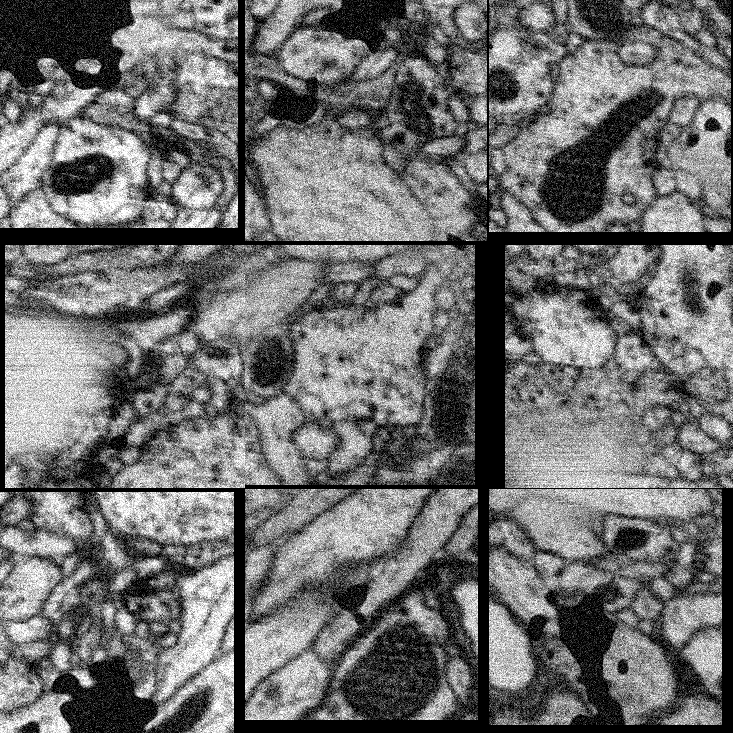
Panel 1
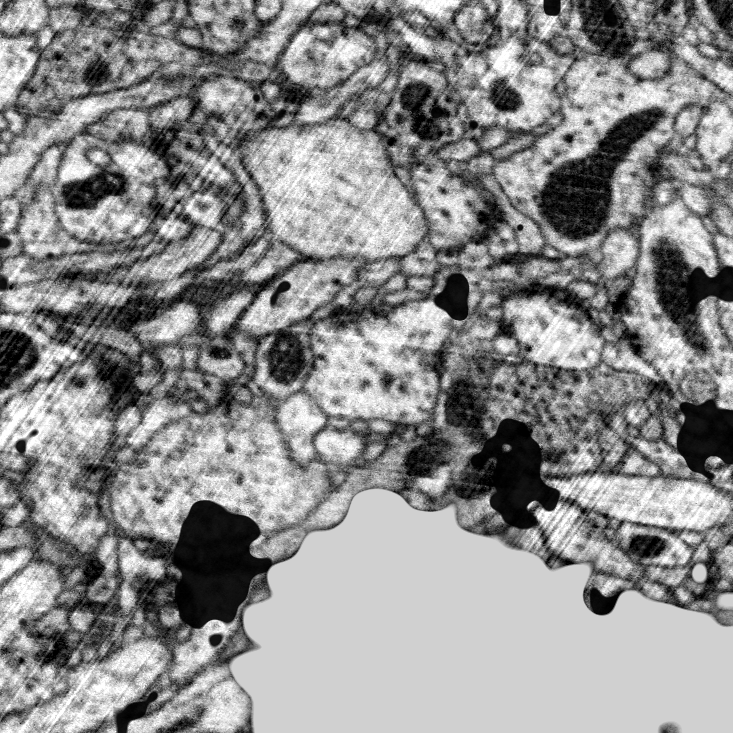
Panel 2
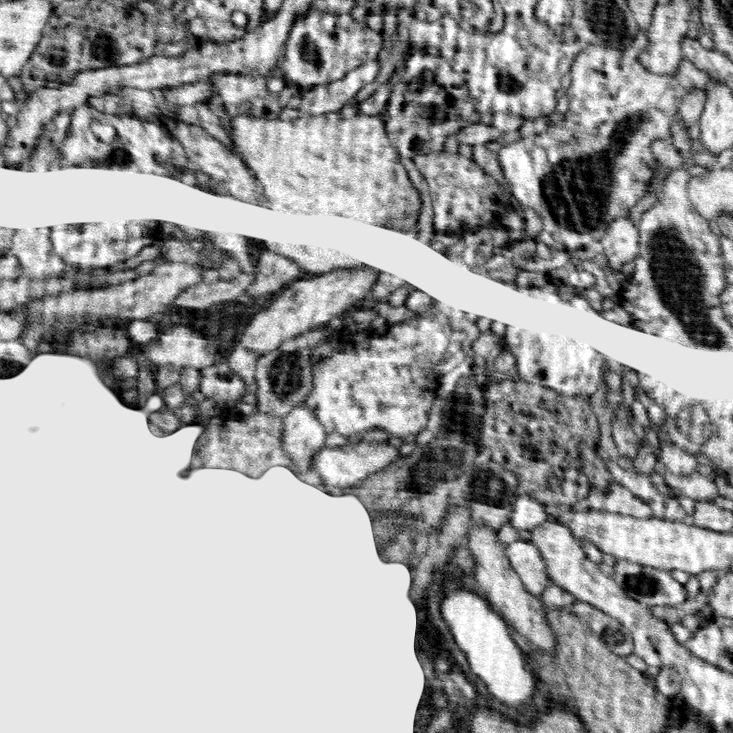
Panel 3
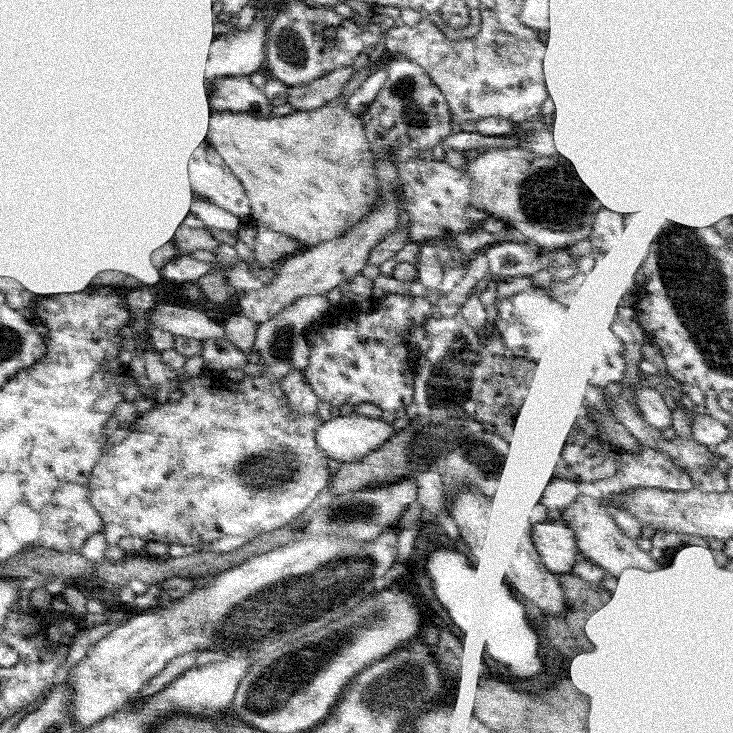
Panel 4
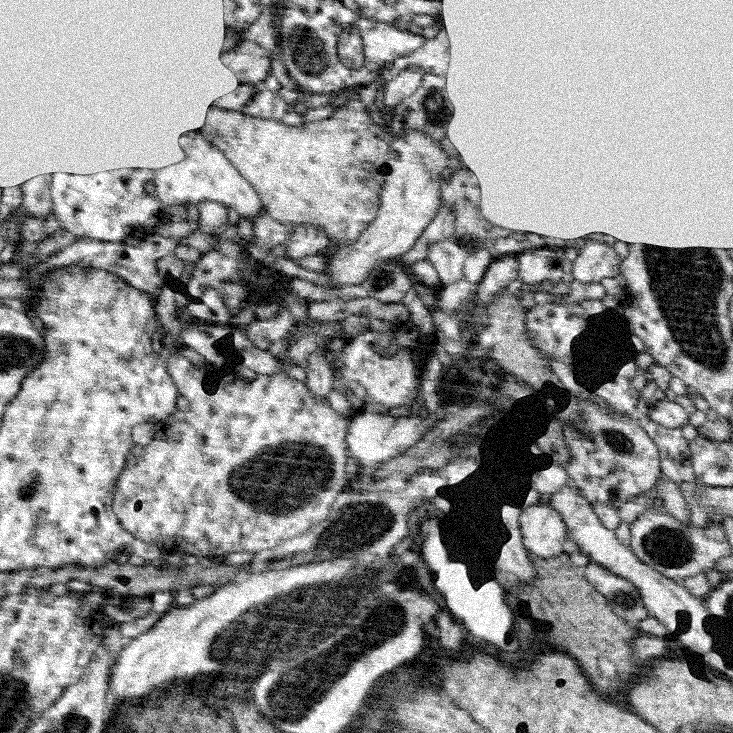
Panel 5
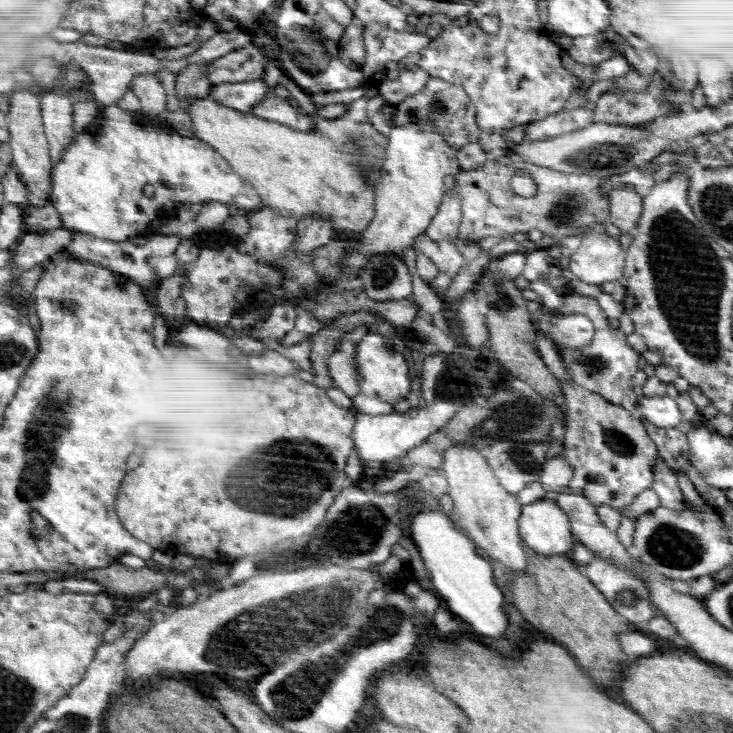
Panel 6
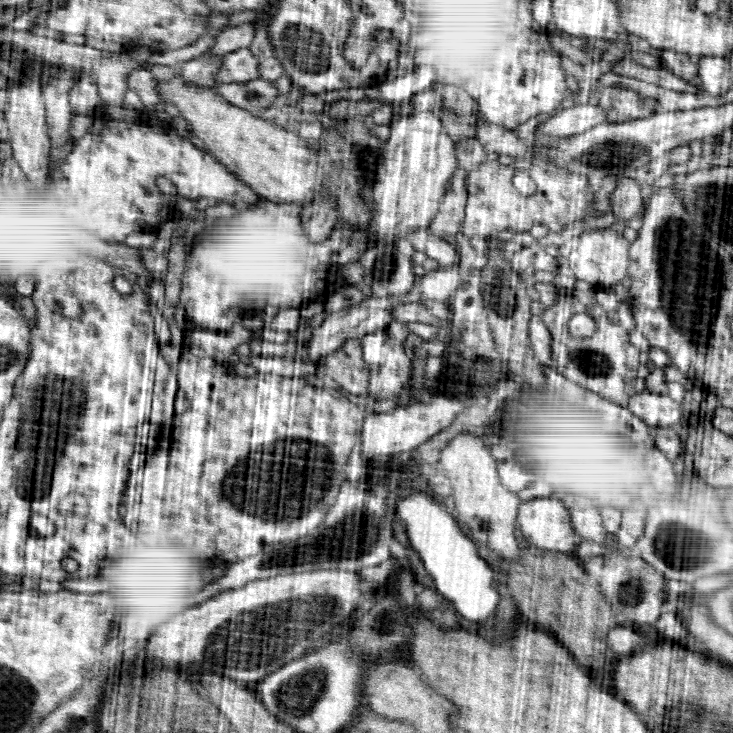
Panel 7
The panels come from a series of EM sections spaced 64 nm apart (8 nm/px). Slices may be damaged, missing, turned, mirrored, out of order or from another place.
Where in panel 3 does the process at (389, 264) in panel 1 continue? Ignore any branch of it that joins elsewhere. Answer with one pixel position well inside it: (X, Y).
(425, 237)

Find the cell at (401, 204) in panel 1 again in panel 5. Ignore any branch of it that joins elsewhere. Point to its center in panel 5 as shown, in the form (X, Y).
(329, 174)

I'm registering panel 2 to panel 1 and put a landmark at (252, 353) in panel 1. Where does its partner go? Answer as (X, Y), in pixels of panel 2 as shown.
(266, 357)

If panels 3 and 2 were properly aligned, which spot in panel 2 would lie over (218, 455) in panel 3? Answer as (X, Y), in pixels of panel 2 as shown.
(224, 429)

